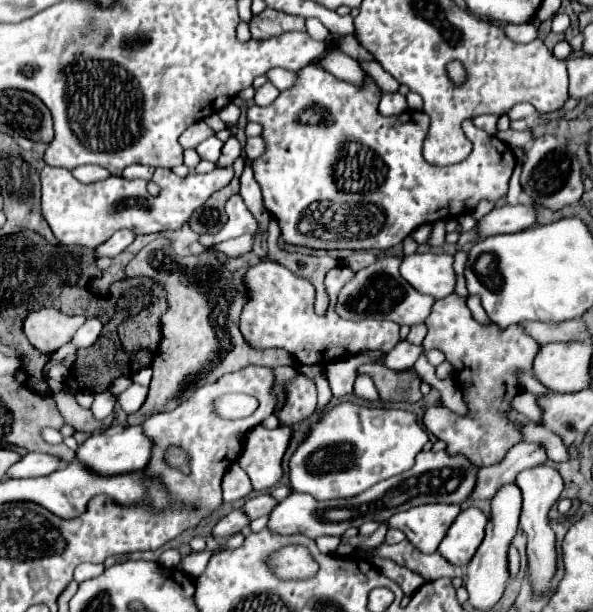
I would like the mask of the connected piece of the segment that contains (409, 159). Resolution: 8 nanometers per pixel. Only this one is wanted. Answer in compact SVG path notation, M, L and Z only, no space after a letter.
M308 64L306 68L302 68L300 72L300 78L298 82L280 92L280 96L276 98L274 104L262 108L262 106L250 106L248 108L248 120L250 122L258 122L262 124L264 132L262 132L262 138L266 140L266 154L262 154L260 158L256 158L252 162L252 168L254 168L254 176L262 188L262 196L264 196L264 206L266 210L278 220L280 224L280 230L282 230L282 238L284 242L288 244L294 244L294 246L308 246L308 248L322 248L322 250L334 250L334 248L350 248L350 250L386 250L386 248L392 248L396 244L400 244L406 236L410 236L412 230L416 230L418 226L422 224L434 224L438 220L452 220L452 218L458 218L458 216L464 216L464 214L470 214L476 204L480 200L500 200L502 196L506 196L508 192L508 180L512 176L512 170L516 166L516 156L512 152L512 148L498 140L496 136L476 128L472 124L472 120L466 120L462 126L464 126L464 134L468 136L470 142L474 142L474 150L472 154L456 164L456 166L446 166L446 168L436 168L436 166L430 166L424 158L422 158L422 142L428 134L428 128L430 128L430 118L428 114L424 114L424 111L418 110L418 112L406 110L405 112L394 116L380 116L378 114L378 100L382 96L378 84L374 80L364 80L362 86L354 86L350 82L344 82L336 76L332 76L330 72L322 70L322 68L316 68L312 64Z

